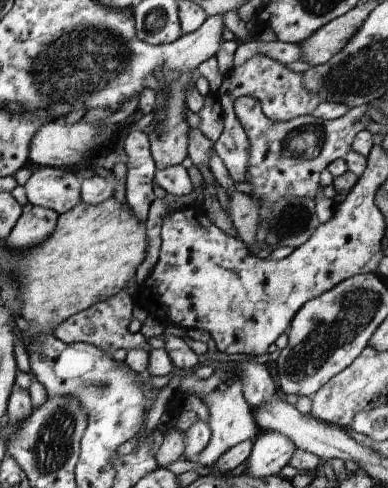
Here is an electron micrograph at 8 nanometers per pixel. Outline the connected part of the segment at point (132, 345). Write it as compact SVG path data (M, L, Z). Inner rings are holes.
M125 290L119 291L117 295L113 295L111 299L102 301L88 307L79 313L65 319L61 325L57 325L54 331L55 337L67 343L73 342L87 342L95 345L103 351L110 351L113 353L116 349L124 347L125 349L145 349L150 352L153 347L149 345L149 341L141 332L132 333L129 331L129 323L133 319L133 308L136 301L132 300L129 293Z

